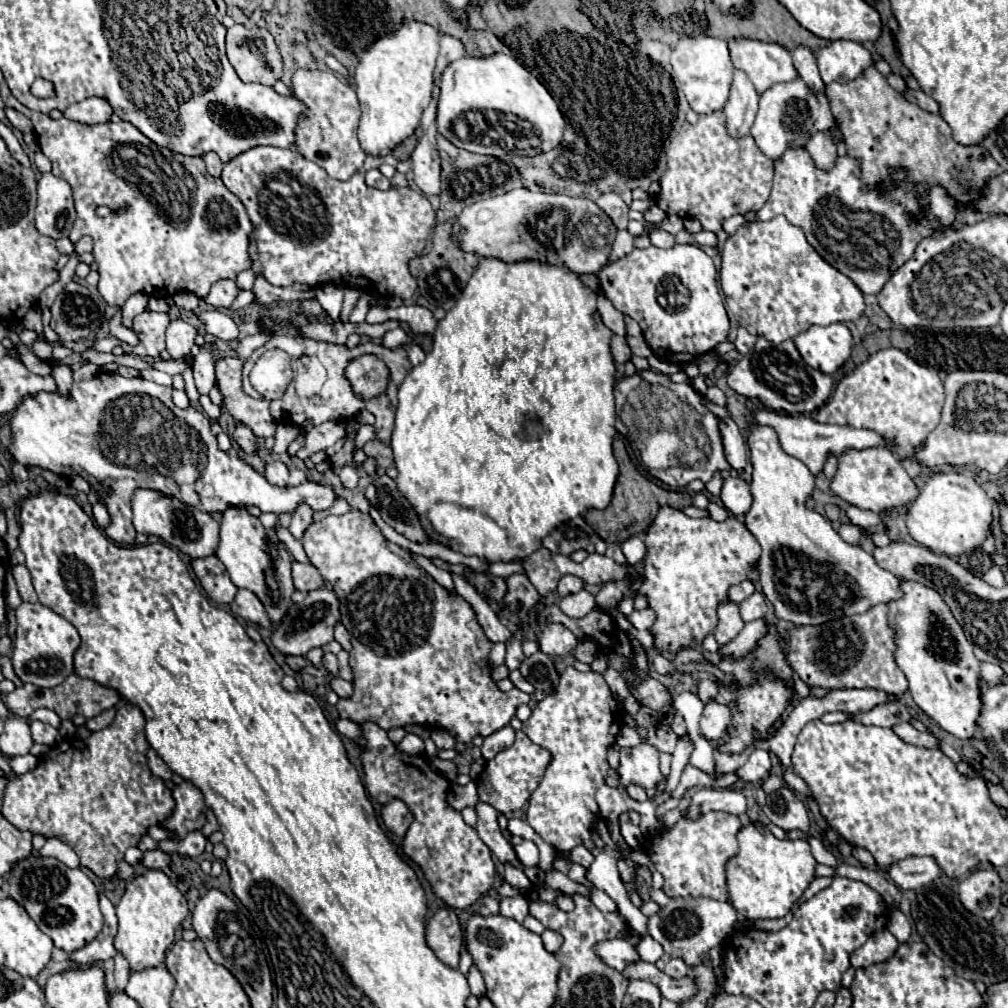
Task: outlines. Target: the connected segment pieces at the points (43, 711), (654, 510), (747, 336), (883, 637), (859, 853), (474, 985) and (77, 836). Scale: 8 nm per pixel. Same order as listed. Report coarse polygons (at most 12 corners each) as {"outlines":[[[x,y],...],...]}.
{"outlines":[[[46,708],[36,709],[29,719],[40,720],[57,729],[60,717]],[[614,440],[620,476],[612,502],[584,518],[602,540],[644,536],[660,504],[678,508]],[[738,328],[736,350],[750,352],[756,344],[756,336]],[[888,606],[798,626],[788,664],[808,686],[908,690]],[[853,847],[852,855],[864,866],[875,867],[866,849]],[[476,964],[470,966],[468,984],[478,998],[486,992]],[[144,714],[62,742],[8,780],[2,816],[116,864],[174,810]]]}

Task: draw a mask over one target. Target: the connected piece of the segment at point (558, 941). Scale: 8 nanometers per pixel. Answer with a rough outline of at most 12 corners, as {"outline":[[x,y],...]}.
{"outline":[[544,930],[544,948],[552,954],[562,946],[562,936],[554,930]]}

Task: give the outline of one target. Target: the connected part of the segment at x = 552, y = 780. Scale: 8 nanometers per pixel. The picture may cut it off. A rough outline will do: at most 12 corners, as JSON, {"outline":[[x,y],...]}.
{"outline":[[568,666],[522,732],[550,752],[528,824],[598,836],[594,792],[622,728],[602,674]]}

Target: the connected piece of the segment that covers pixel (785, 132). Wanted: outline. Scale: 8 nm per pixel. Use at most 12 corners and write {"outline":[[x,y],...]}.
{"outline":[[800,76],[760,94],[758,148],[778,160],[834,116]]}

